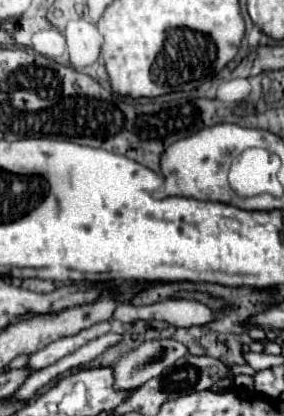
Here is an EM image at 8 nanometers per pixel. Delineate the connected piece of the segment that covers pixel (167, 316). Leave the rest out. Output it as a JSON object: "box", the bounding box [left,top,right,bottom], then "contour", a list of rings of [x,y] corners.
{"box":[114,299,216,327],"contour":[[[166,299],[152,305],[126,305],[120,303],[114,311],[114,319],[120,319],[122,323],[132,323],[138,319],[158,319],[166,321],[174,327],[196,327],[206,325],[216,319],[214,309],[200,301],[188,301],[188,299]]]}

